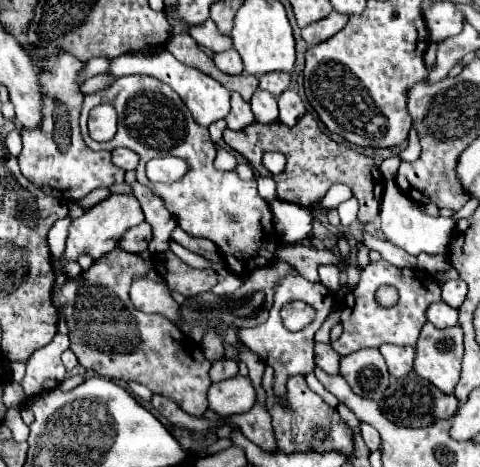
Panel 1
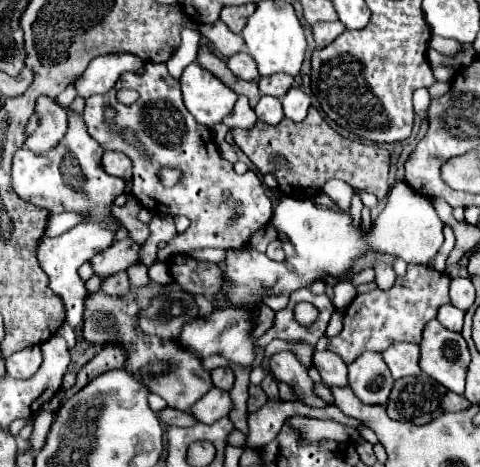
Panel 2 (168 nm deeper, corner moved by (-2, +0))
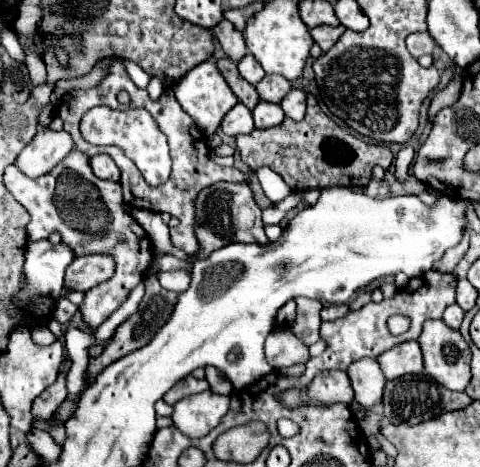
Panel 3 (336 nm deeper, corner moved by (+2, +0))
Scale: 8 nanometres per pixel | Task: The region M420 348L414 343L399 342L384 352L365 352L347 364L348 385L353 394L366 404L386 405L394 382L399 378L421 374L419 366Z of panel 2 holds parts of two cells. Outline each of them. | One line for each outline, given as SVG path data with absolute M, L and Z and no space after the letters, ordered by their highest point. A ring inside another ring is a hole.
M394 343L387 350L381 352L381 355L384 363L388 365L394 381L399 378L421 374L419 366L420 348L417 344Z
M365 352L347 364L347 370L347 386L361 402L386 405L395 381L381 353Z

